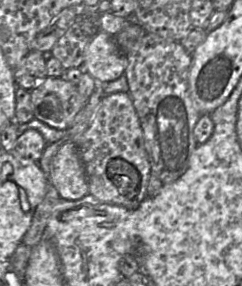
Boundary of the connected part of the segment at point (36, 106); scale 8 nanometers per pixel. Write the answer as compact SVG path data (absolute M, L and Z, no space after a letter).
M46 77L30 95L34 118L57 130L67 130L87 103L77 85L61 77Z

